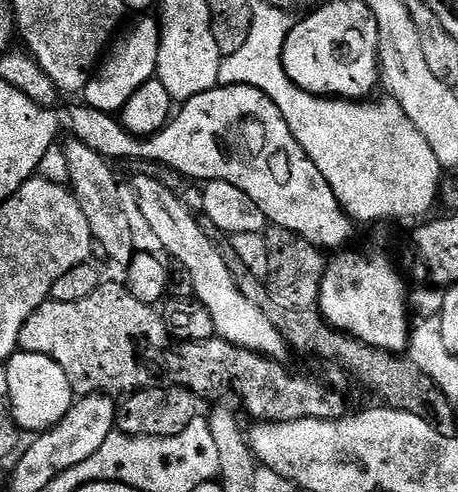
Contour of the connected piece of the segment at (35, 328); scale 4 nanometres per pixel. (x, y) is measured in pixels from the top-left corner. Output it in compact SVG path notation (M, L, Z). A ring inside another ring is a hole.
M104 281L97 288L97 292L93 292L93 296L85 296L85 300L73 300L72 302L52 302L50 300L42 302L33 312L33 316L29 316L29 320L25 320L25 328L21 328L21 336L19 337L19 350L24 354L40 354L41 356L49 356L57 364L61 364L61 368L65 372L65 376L69 376L69 384L76 395L84 396L88 394L108 394L112 396L123 396L128 392L137 390L145 390L149 386L158 386L166 384L169 386L183 386L187 390L200 396L211 394L218 388L219 382L223 386L232 386L239 393L239 398L243 401L243 406L252 414L252 419L261 422L292 422L301 418L334 418L336 420L344 417L343 398L335 390L330 390L327 386L322 386L315 378L310 378L307 374L294 374L291 370L283 367L282 361L266 358L264 354L254 354L251 350L246 350L240 346L234 346L233 343L225 341L218 336L205 340L204 342L181 342L172 338L171 333L167 331L167 325L163 323L163 315L155 306L146 306L141 300L137 300L137 296L133 296L126 285L115 282Z

